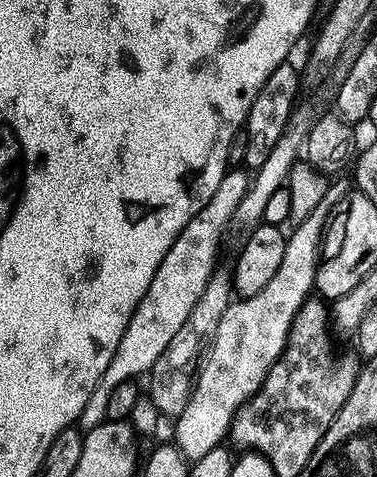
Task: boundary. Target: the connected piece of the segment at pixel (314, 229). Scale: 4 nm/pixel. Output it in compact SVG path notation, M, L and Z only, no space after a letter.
M328 183L325 198L317 202L313 214L290 229L281 266L277 274L273 274L269 286L265 286L261 294L236 299L220 318L215 339L197 373L195 389L191 391L185 410L174 421L173 443L186 461L205 458L209 450L220 447L228 439L239 407L259 389L265 374L283 352L297 310L312 295L323 234L331 210L344 191L344 185Z

